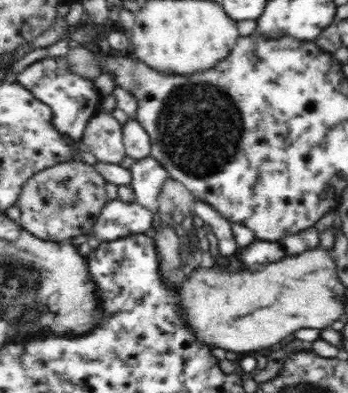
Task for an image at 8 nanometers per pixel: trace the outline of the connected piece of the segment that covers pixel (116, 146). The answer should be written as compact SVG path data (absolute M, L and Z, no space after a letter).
M101 112L89 119L82 141L98 161L120 164L125 159L122 125L112 114Z

